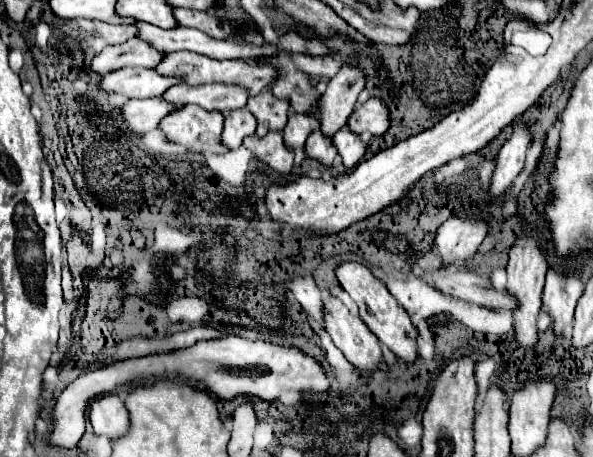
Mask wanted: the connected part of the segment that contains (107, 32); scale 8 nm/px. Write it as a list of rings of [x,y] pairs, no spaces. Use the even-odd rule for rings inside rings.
[[[95,21],[95,25],[97,25],[97,33],[109,45],[125,43],[129,37],[137,35],[137,27],[135,25],[111,25],[111,23],[103,23],[103,21]]]

